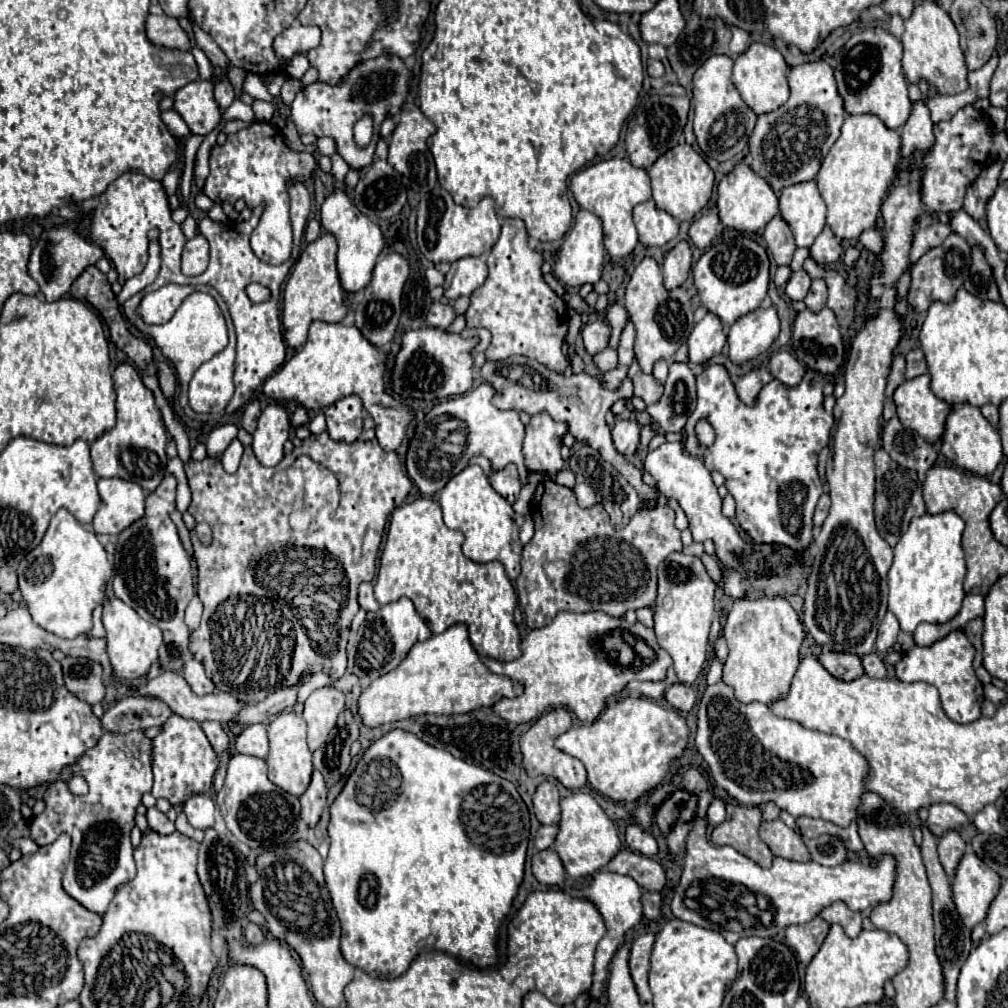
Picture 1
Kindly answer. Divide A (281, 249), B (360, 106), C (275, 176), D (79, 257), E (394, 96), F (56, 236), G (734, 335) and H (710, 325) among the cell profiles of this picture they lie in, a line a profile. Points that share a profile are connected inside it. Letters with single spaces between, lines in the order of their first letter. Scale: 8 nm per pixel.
A C
B E
D F
G
H

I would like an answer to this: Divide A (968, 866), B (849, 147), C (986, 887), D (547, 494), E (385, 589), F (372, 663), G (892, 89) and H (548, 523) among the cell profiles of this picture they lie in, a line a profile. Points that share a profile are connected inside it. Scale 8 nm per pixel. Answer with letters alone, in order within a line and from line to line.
A C
B
D H
E
F
G

